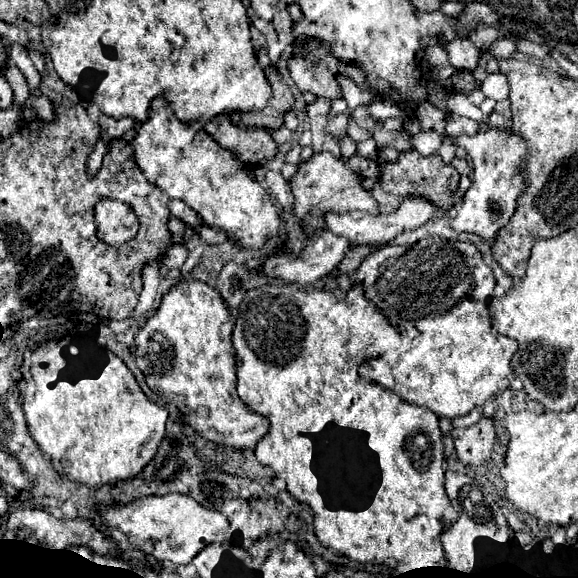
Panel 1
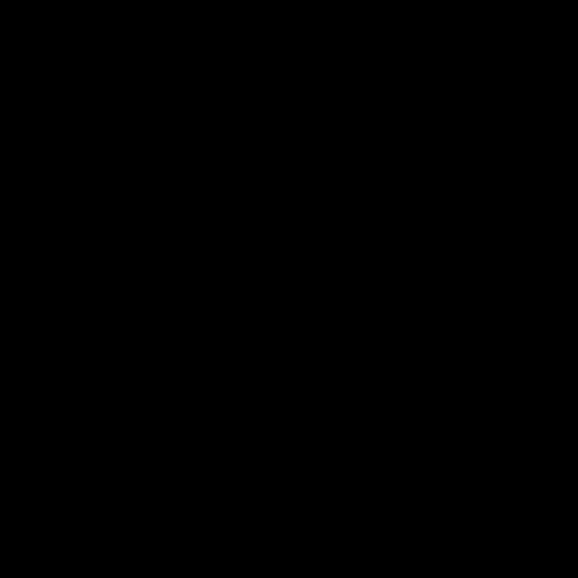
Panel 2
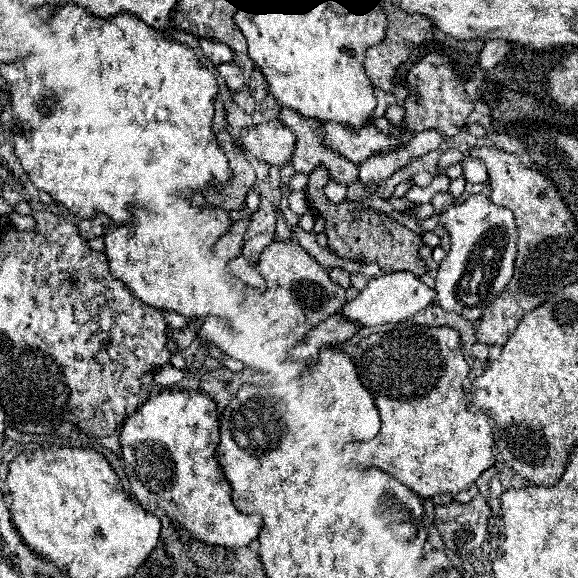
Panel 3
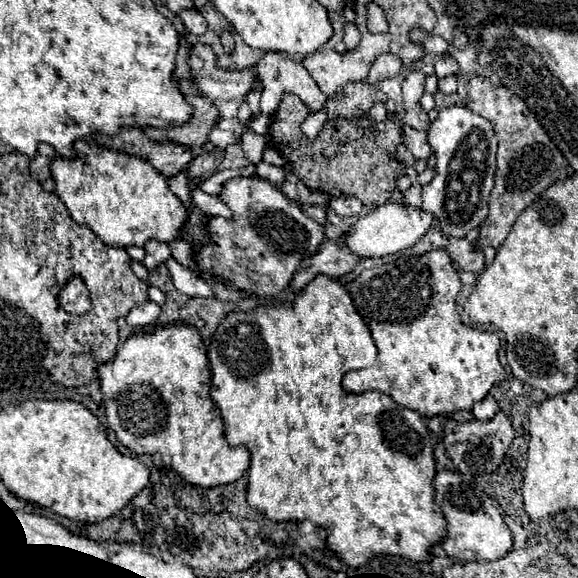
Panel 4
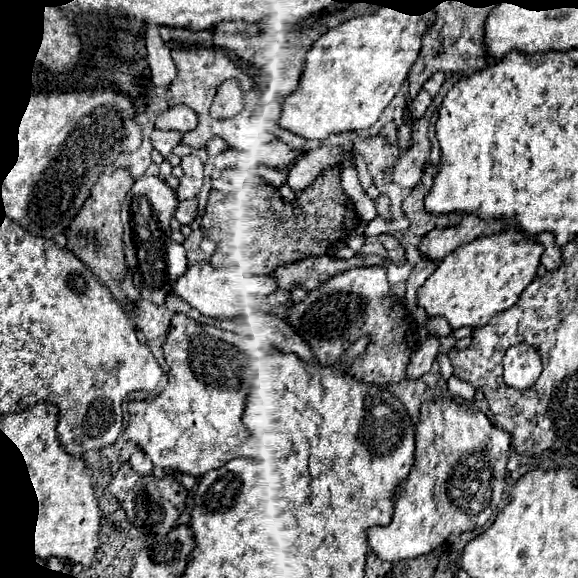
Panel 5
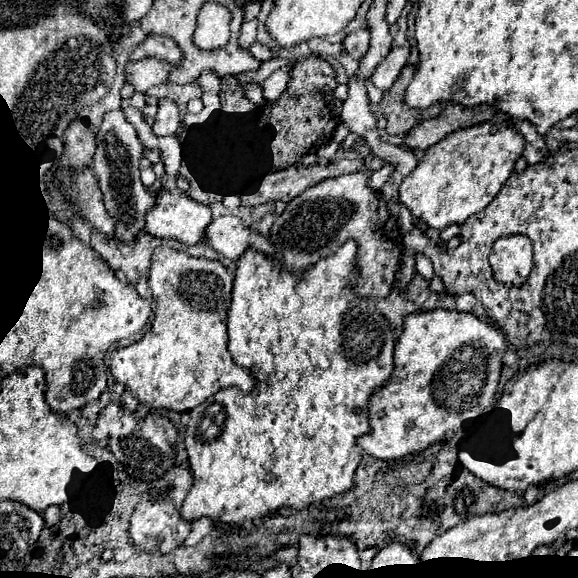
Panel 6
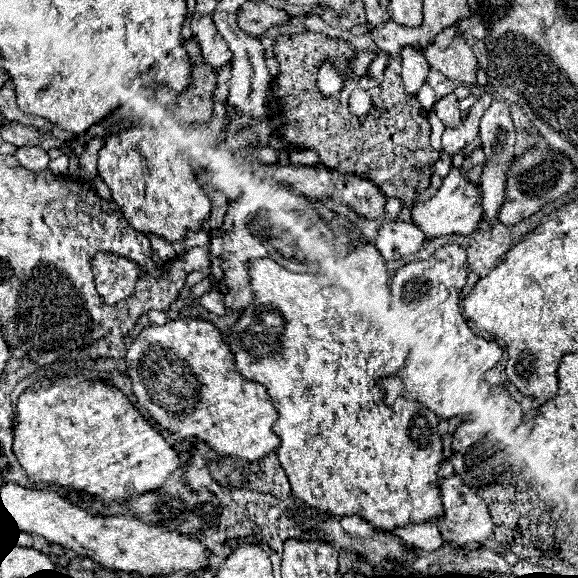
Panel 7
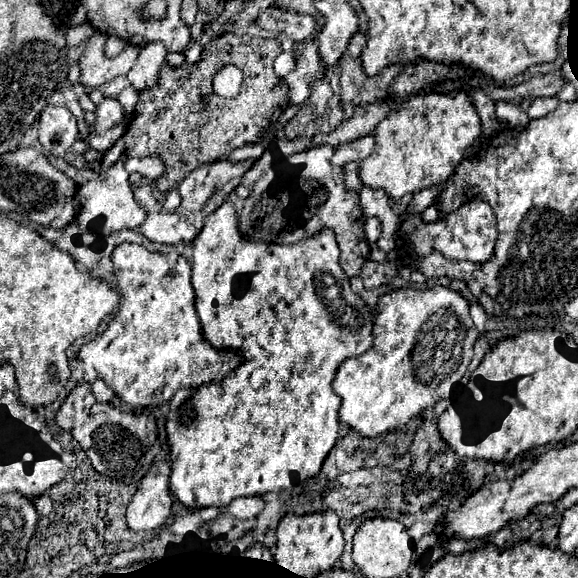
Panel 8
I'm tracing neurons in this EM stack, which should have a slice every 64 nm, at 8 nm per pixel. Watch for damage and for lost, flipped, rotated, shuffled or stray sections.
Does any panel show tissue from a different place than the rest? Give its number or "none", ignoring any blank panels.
none

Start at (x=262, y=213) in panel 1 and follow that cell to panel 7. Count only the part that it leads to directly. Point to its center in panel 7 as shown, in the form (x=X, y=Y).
(x=149, y=182)

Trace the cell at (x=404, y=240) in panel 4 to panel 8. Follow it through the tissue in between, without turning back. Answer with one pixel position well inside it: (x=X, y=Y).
(x=106, y=205)

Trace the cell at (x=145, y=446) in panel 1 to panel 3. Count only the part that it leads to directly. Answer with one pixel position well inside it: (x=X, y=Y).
(x=68, y=505)

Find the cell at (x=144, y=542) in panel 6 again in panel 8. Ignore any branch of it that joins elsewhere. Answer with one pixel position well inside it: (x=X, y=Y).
(x=151, y=506)

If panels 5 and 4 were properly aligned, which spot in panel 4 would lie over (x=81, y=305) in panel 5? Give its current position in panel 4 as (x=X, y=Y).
(x=547, y=238)

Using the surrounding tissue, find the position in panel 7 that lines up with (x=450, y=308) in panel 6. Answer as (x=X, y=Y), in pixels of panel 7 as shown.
(x=173, y=318)

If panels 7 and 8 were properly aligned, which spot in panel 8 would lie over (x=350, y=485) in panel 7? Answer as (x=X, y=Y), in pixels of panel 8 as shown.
(x=258, y=463)

